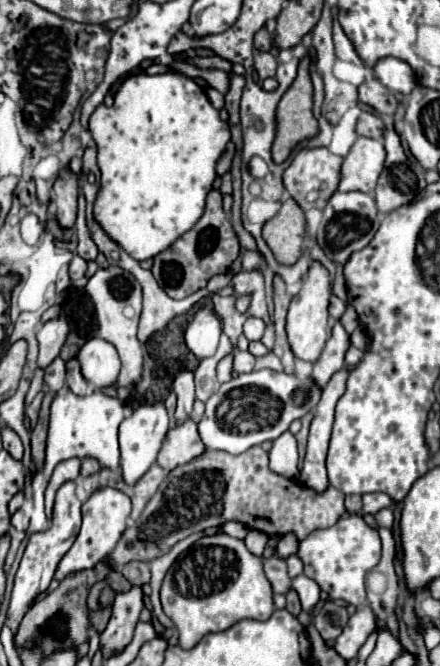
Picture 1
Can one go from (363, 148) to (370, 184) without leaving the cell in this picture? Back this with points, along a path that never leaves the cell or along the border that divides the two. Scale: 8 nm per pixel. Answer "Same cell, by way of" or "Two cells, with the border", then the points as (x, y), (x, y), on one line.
Same cell, by way of (368, 166)

